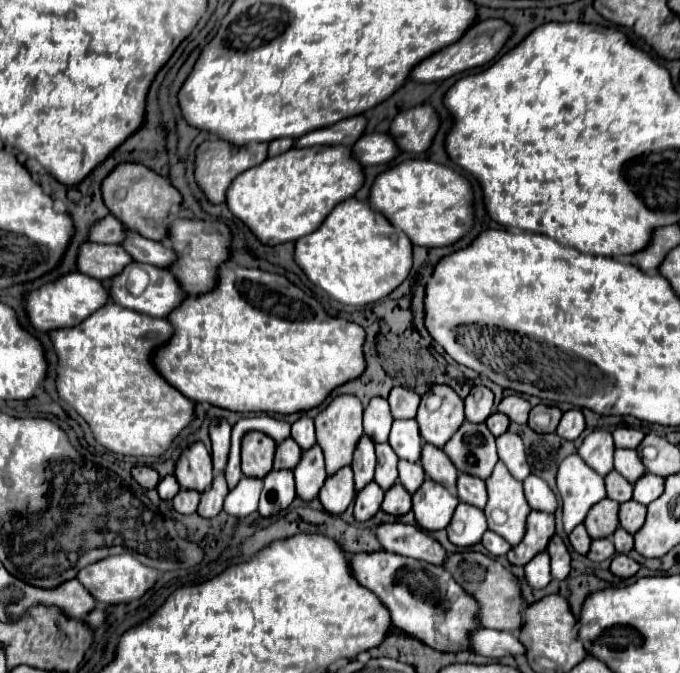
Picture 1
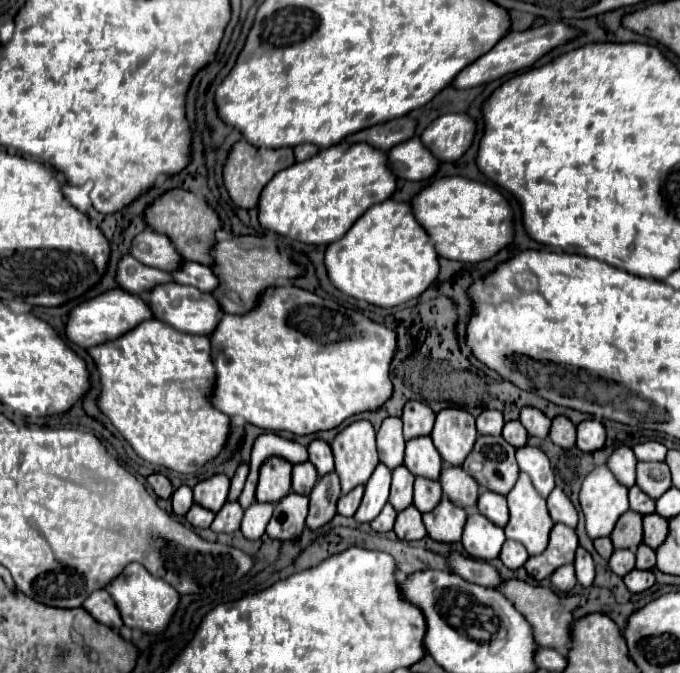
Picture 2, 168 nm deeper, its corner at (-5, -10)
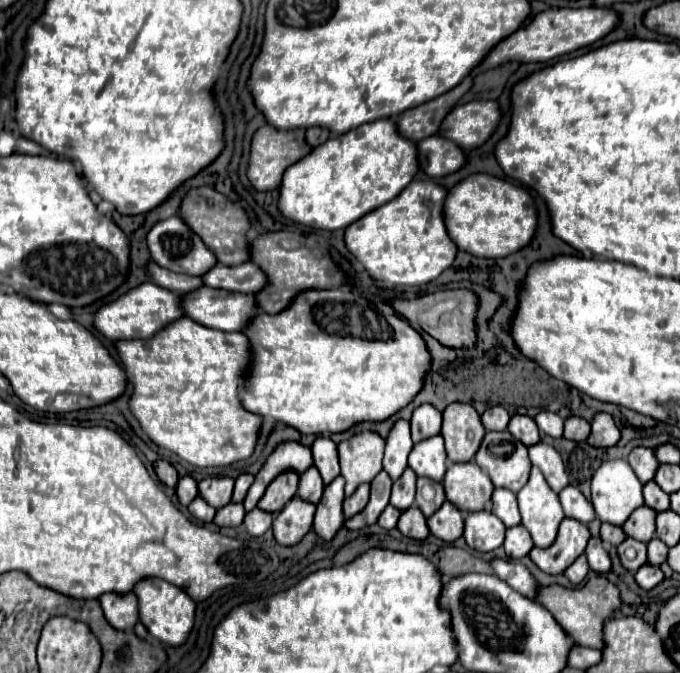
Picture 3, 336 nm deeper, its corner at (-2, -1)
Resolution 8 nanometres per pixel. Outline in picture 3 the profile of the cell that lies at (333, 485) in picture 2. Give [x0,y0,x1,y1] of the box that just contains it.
[313,475,345,541]

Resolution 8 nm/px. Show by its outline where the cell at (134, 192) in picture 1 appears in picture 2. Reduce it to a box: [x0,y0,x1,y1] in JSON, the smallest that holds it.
[146,188,222,266]

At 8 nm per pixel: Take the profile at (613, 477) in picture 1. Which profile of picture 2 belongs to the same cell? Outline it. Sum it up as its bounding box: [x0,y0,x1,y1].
[630,486,656,516]

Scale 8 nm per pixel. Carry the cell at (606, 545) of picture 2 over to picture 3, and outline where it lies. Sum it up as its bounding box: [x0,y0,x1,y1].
[601,523,625,547]

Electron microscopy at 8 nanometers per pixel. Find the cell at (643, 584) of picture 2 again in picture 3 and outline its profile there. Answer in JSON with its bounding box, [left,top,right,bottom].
[635,565,663,589]

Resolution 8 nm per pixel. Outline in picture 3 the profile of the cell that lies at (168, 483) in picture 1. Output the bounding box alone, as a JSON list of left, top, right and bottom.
[175,477,197,507]

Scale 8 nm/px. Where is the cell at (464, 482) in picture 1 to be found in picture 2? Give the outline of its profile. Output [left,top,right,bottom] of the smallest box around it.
[478,492,510,528]

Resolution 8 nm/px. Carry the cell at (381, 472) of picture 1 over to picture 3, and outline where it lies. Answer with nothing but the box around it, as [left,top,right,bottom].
[391,467,417,511]

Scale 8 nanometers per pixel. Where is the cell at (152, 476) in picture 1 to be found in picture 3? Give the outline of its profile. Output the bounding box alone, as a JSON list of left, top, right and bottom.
[153,461,177,487]

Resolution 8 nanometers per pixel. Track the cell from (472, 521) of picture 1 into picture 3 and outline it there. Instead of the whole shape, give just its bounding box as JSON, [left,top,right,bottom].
[463,511,505,551]

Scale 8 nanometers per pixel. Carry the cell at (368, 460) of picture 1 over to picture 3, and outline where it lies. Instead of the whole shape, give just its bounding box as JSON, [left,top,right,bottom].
[345,471,391,529]

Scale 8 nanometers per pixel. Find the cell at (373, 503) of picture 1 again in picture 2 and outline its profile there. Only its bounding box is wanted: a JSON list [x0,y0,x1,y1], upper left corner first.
[370,504,396,532]

